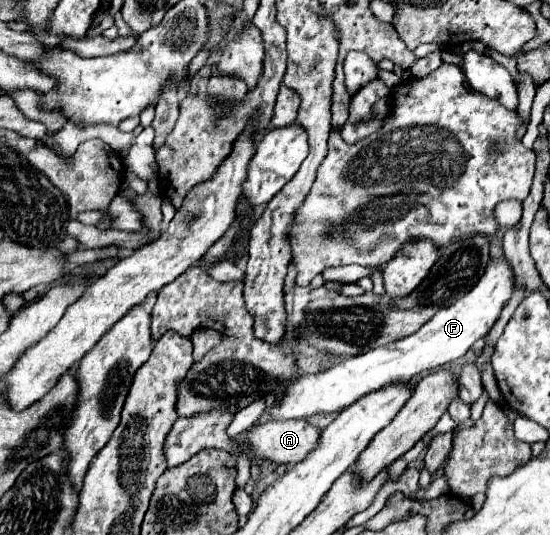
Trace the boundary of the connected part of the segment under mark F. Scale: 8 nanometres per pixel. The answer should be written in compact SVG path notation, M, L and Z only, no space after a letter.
M492 258L484 274L472 286L472 290L466 292L454 304L438 310L436 316L432 316L418 332L402 340L390 342L388 346L374 348L370 352L336 362L324 372L306 374L306 376L296 378L292 384L288 384L286 392L282 394L280 402L270 410L270 414L276 420L294 420L294 418L308 418L318 412L344 410L346 406L350 406L354 400L358 400L366 392L378 390L392 380L408 382L414 376L416 378L424 376L426 370L456 362L468 352L468 348L476 340L486 338L490 328L496 324L504 304L512 298L514 284L516 284L516 276L508 260Z

